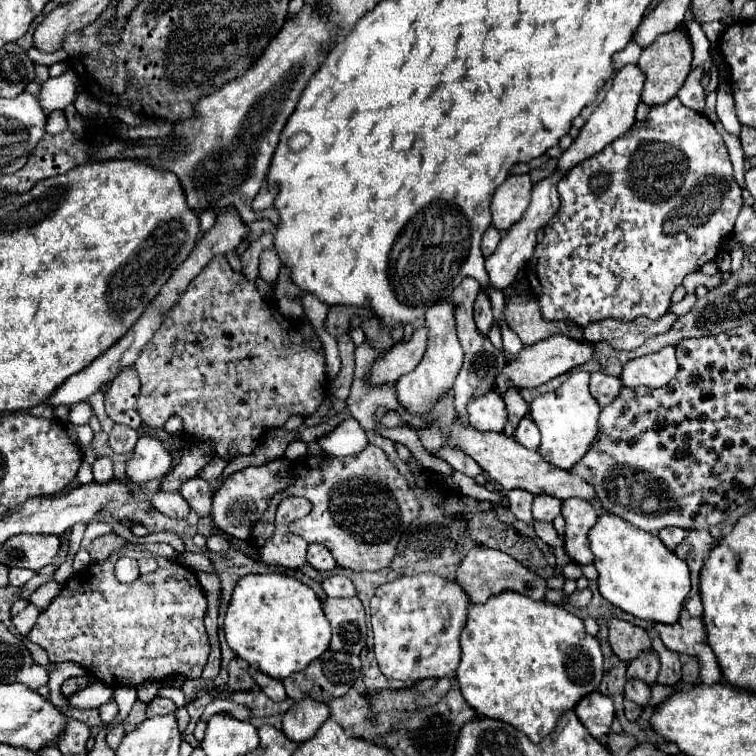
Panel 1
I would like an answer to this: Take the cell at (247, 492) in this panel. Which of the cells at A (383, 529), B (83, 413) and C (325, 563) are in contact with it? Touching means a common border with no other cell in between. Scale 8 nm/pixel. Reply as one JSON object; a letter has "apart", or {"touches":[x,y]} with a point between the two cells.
{"A":{"touches":[270,500]},"B":"apart","C":"apart"}

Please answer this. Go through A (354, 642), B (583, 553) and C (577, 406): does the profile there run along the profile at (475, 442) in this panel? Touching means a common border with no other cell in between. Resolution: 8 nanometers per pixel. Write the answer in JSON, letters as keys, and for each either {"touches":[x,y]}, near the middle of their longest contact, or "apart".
{"A":"apart","B":{"touches":[579,497]},"C":{"touches":[550,462]}}

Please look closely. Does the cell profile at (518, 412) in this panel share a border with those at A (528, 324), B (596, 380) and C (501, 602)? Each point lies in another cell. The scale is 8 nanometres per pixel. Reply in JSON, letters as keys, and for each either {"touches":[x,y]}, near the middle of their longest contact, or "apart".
{"A":"apart","B":"apart","C":"apart"}

